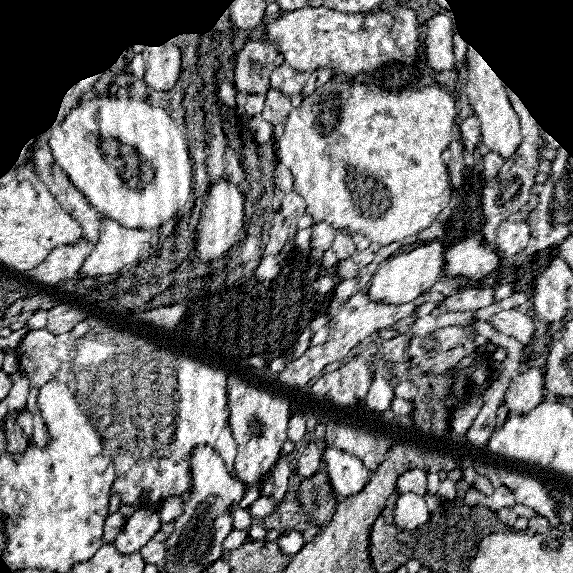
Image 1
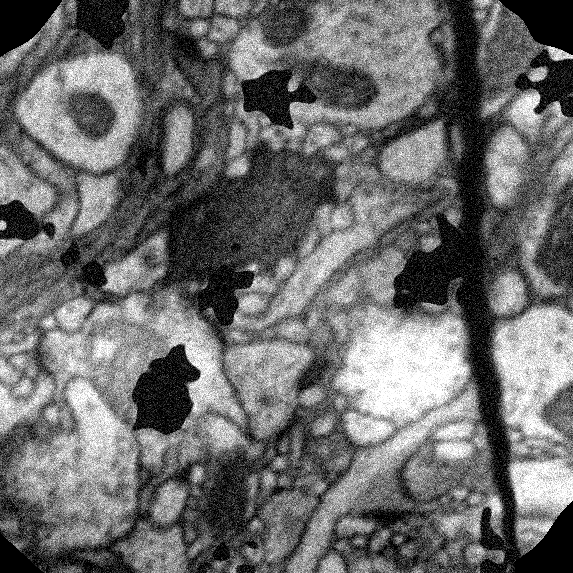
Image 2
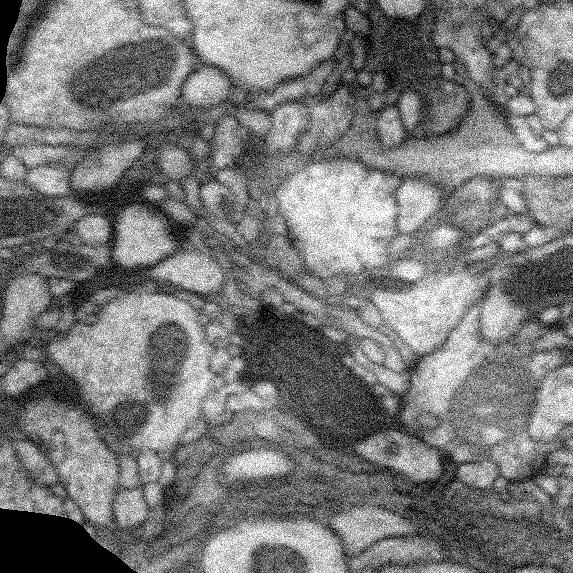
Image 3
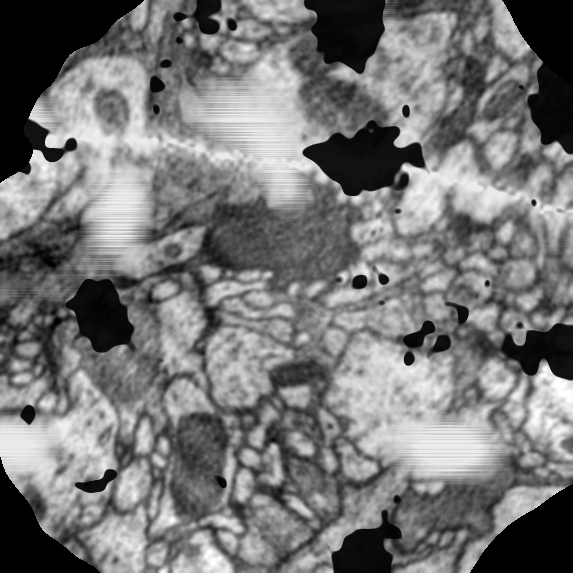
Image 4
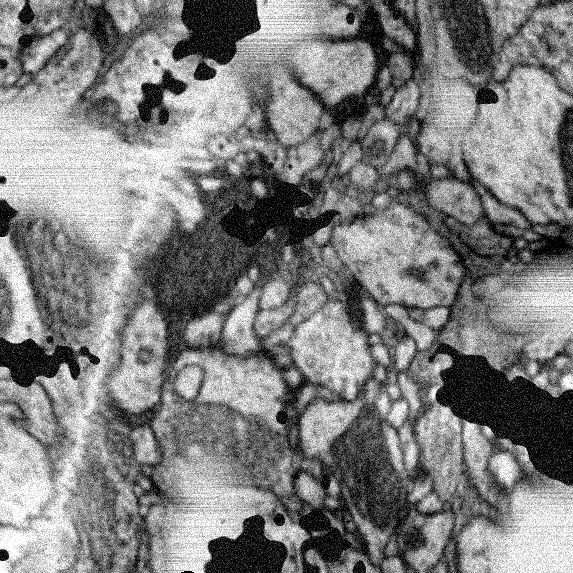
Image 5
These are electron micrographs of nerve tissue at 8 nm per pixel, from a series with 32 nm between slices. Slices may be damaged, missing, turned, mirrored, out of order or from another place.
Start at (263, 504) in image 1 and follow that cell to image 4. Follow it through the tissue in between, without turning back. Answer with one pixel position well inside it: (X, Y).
(251, 460)

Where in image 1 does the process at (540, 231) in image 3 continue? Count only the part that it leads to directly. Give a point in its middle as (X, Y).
(242, 518)

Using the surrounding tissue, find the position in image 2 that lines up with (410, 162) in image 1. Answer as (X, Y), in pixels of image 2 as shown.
(393, 51)

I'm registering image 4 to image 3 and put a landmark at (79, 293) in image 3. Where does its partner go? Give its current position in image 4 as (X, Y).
(476, 79)

